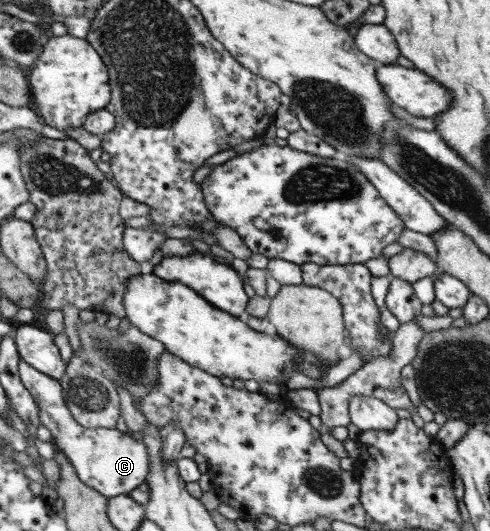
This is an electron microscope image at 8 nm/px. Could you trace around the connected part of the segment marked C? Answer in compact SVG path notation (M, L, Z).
M23 360L18 364L18 377L21 385L33 396L40 425L49 430L53 443L65 454L70 465L74 467L77 479L83 485L109 499L128 494L136 489L137 485L145 484L150 465L146 447L140 440L135 440L133 435L119 432L116 428L81 427L65 408L58 381L39 373Z

